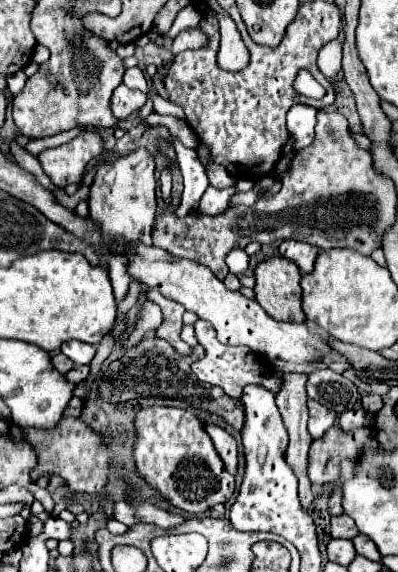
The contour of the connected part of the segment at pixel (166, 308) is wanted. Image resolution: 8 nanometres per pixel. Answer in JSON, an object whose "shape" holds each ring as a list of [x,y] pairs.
{"shape":[[[152,288],[147,290],[146,297],[147,300],[155,302],[161,308],[163,314],[163,322],[157,328],[157,336],[167,340],[169,344],[173,344],[173,348],[177,348],[179,354],[189,354],[191,348],[179,338],[183,326],[184,307],[165,298],[160,292]]]}

